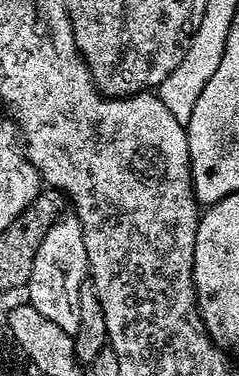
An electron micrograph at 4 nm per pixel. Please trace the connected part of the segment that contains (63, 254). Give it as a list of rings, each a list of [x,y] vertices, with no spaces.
[[[74,216],[60,217],[59,221],[53,224],[53,228],[45,232],[41,248],[37,248],[33,272],[25,287],[26,301],[31,303],[33,308],[37,308],[45,319],[53,321],[65,332],[75,335],[79,315],[79,289],[88,278],[87,253],[81,224]]]

